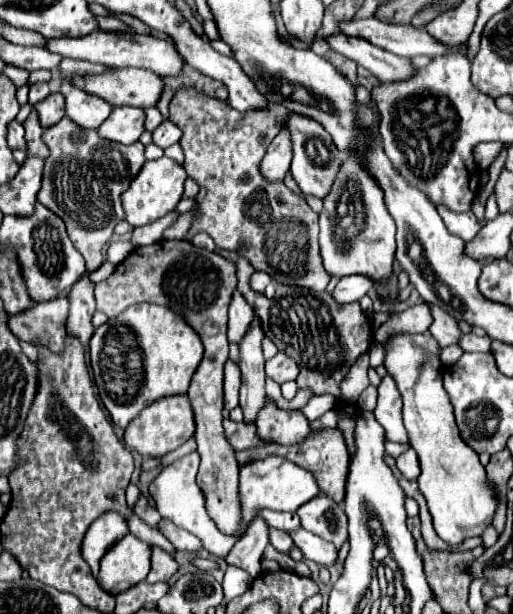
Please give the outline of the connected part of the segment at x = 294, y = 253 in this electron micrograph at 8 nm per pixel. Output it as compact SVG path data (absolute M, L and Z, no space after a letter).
M181 88L175 94L175 100L169 106L169 120L183 130L183 138L179 142L185 154L183 168L199 184L199 216L185 240L191 240L195 232L207 232L215 240L217 248L239 252L239 256L247 258L255 270L269 272L273 280L323 292L331 280L331 274L323 268L319 256L317 214L307 206L303 196L293 194L283 182L277 182L273 186L265 182L259 174L259 162L267 152L267 144L271 144L271 140L281 132L281 126L285 124L285 114L289 112L277 104L271 104L269 110L237 114L237 110L227 106L227 102L219 102L215 96L207 96L197 90Z

